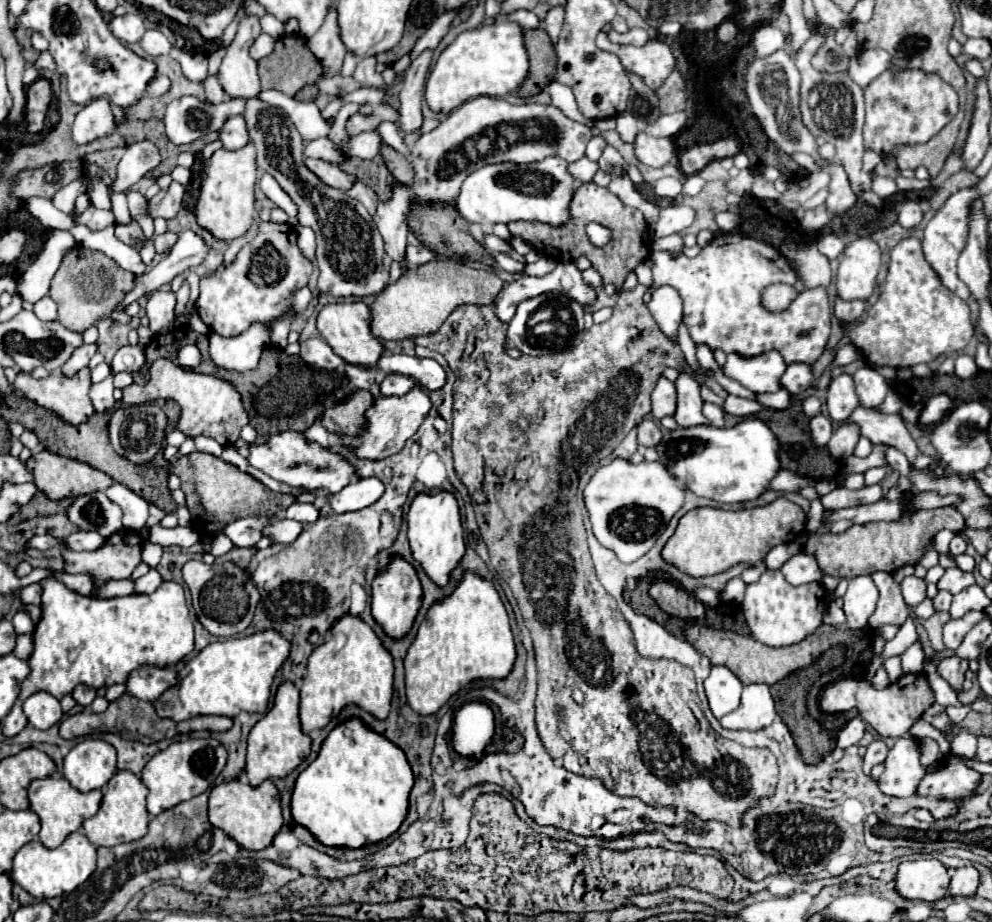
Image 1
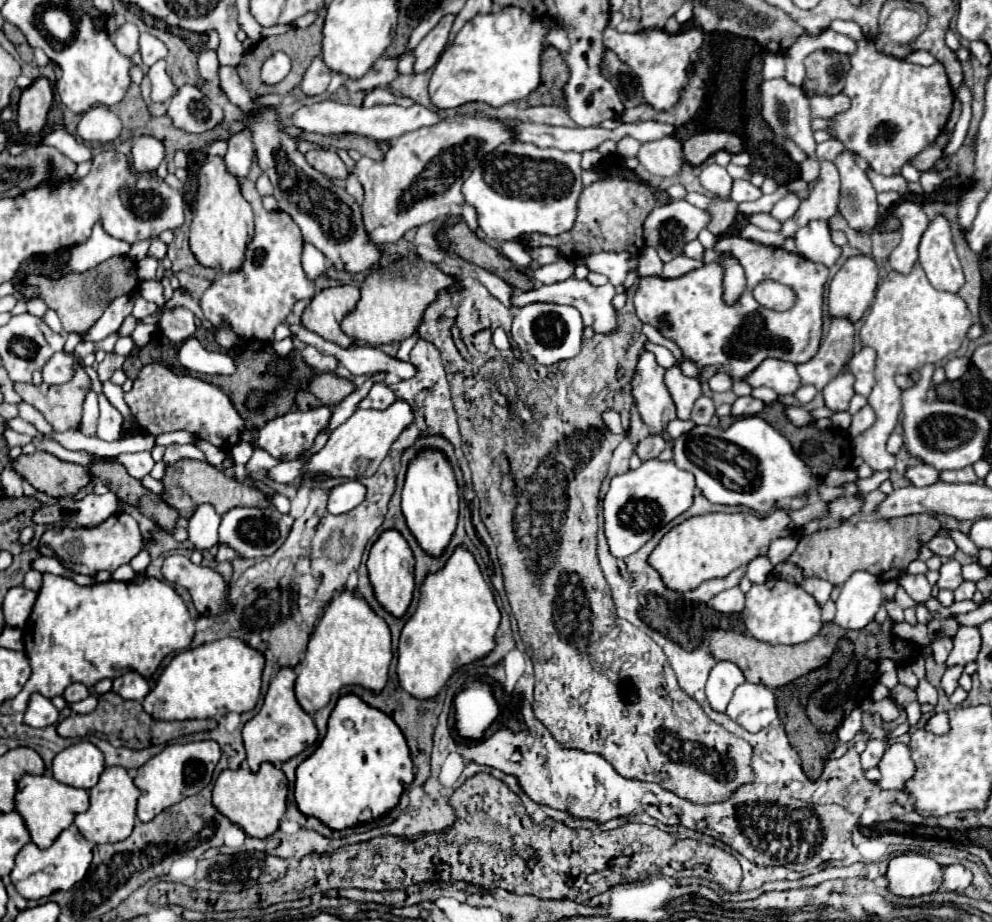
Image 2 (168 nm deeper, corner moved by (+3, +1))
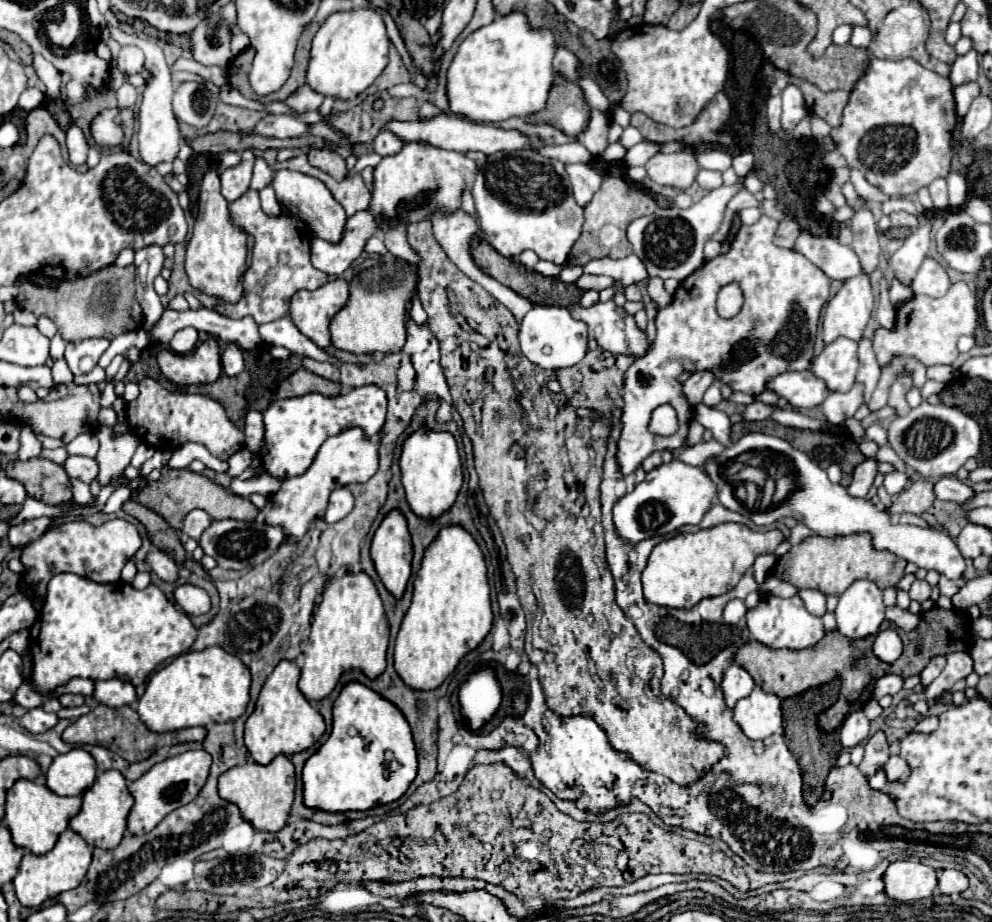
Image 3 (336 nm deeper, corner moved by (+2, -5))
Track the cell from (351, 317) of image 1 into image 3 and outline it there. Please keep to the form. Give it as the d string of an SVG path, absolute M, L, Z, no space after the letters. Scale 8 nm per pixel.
M344 279L330 281L316 291L298 291L290 301L290 317L296 327L318 347L328 349L330 321L348 303L350 285Z

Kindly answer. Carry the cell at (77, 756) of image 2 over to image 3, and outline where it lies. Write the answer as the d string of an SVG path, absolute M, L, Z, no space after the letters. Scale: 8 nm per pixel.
M76 747L52 761L46 773L46 785L56 795L82 795L96 781L96 771L94 757L82 747Z

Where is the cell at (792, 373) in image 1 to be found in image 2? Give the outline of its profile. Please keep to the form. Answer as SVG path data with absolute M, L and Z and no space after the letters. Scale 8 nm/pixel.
M833 319L829 333L821 341L817 355L807 363L797 365L801 383L803 385L809 383L817 391L821 391L839 373L849 371L847 365L853 357L853 347L855 347L855 325L847 319Z

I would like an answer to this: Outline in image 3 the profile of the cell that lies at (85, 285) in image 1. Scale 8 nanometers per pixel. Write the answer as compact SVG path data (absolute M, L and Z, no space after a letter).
M108 265L90 275L80 275L76 279L62 281L60 287L36 287L30 283L22 283L18 287L16 303L22 309L32 311L36 317L50 317L60 335L70 343L80 343L90 337L116 337L120 333L128 333L142 325L142 309L136 301L134 287L136 269L134 265L116 267Z

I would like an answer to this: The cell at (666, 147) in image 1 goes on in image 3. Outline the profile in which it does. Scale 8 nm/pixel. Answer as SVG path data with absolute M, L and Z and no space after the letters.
M676 151L676 153L656 153L648 163L648 177L660 185L686 189L692 185L698 173L698 163L692 153Z

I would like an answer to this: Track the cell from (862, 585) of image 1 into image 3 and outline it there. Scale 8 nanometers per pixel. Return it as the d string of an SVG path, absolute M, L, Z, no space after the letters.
M872 581L852 583L838 601L836 621L838 631L850 639L862 639L876 635L880 623L884 621L884 603L882 591Z

